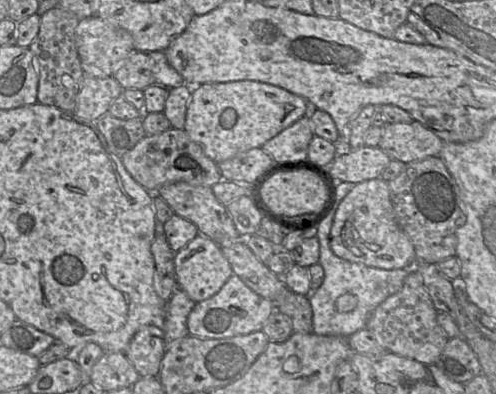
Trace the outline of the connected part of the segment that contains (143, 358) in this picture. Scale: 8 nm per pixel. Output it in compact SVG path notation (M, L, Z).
M147 325L134 335L125 355L141 377L158 377L166 348L161 325Z

